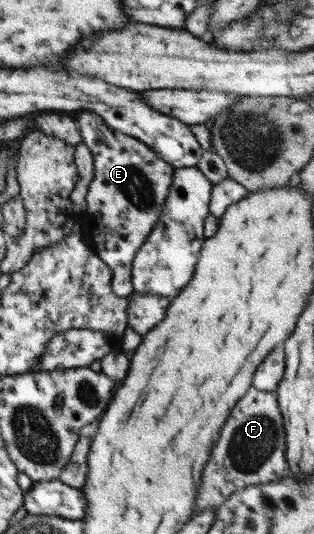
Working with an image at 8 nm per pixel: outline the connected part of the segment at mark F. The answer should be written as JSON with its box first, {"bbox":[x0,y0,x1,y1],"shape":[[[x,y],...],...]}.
{"bbox":[193,388,288,514],"shape":[[[249,388],[233,406],[233,412],[219,430],[217,444],[211,450],[211,460],[203,466],[193,514],[216,508],[237,488],[279,480],[288,468],[284,457],[285,445],[283,421],[275,397],[270,392]]]}

